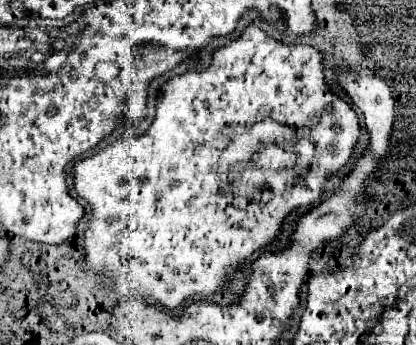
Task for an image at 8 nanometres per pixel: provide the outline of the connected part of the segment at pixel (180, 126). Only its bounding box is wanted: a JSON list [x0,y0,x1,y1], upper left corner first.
[74,26,360,312]

